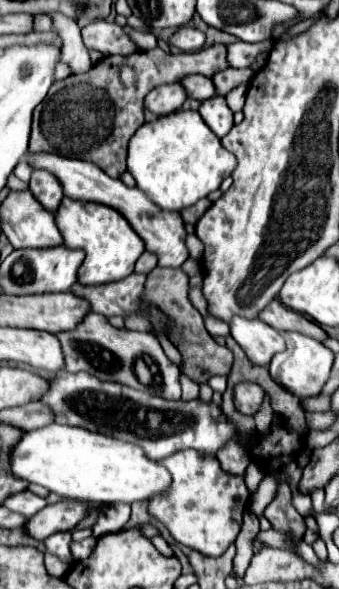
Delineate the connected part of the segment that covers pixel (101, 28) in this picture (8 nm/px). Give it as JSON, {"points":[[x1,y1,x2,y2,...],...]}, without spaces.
{"points":[[106,20,90,22,88,26,82,28,82,38,88,48,98,50,104,56,108,54,126,56,138,50,136,44,124,34,124,30,116,22,106,22]]}

